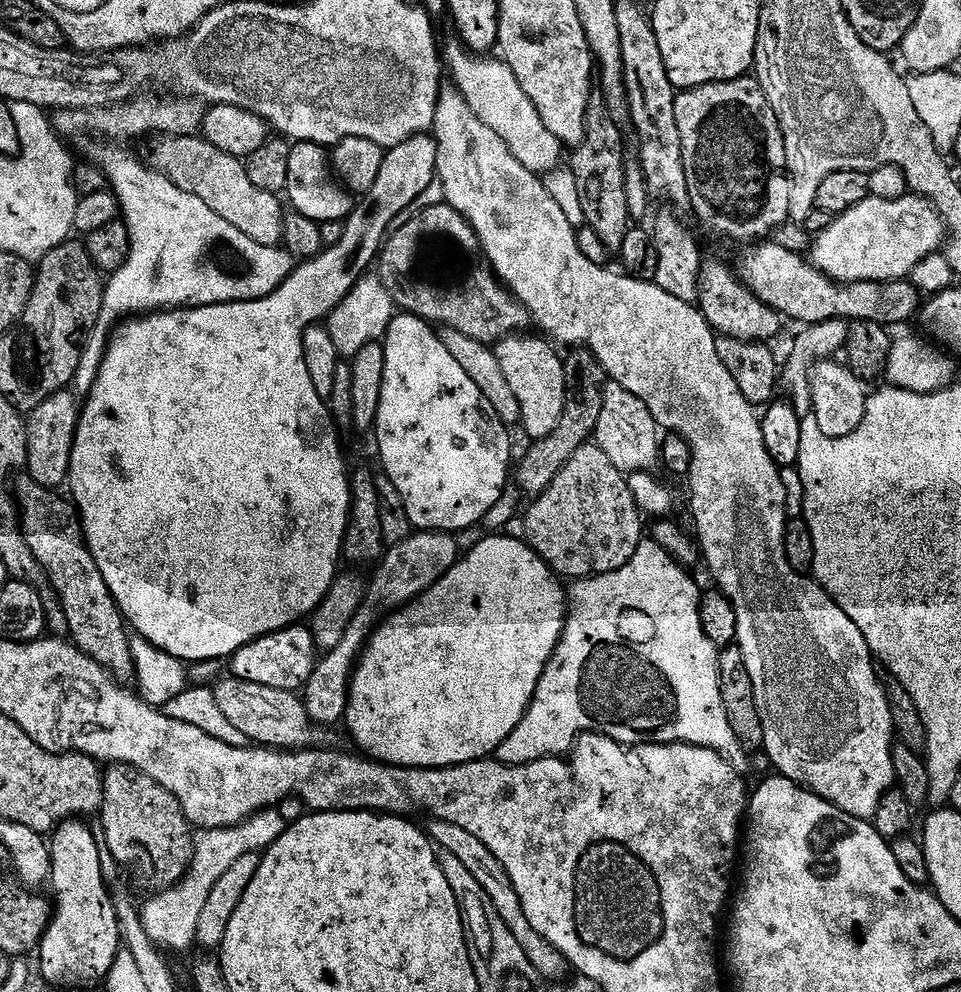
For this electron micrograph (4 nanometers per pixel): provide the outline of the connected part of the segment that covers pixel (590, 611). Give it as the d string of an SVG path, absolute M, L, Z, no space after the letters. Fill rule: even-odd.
M645 538L641 540L634 558L626 566L614 570L610 574L601 576L589 576L586 580L577 580L571 585L570 599L568 601L568 618L564 622L564 629L560 635L558 646L534 690L534 698L514 734L502 742L495 752L495 759L506 765L529 764L539 760L547 760L550 756L563 757L572 751L573 744L580 739L586 732L597 732L603 736L614 738L614 742L619 744L697 744L703 748L709 748L720 753L721 756L728 757L737 770L744 770L750 760L749 753L745 752L744 747L734 738L734 732L730 730L730 724L726 722L726 710L722 706L722 692L718 682L718 658L719 651L710 638L702 630L702 618L700 617L700 593L701 589L696 588L696 584L688 576L681 565L677 564L672 557L658 546L655 540Z

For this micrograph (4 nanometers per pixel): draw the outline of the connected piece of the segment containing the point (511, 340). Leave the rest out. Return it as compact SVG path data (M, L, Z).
M528 335L505 336L495 345L494 351L510 390L514 390L514 398L518 398L519 427L524 428L525 434L528 435L527 439L533 441L546 438L550 430L558 426L558 418L562 418L566 402L566 374L561 353L556 353L557 349L547 339L539 335L536 335L537 337Z

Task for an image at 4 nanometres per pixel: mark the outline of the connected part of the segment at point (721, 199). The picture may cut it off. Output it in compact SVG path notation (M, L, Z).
M747 75L738 80L683 89L674 102L674 118L678 118L678 134L682 134L688 203L710 231L732 240L756 242L790 220L792 182L788 174L784 131L756 79Z

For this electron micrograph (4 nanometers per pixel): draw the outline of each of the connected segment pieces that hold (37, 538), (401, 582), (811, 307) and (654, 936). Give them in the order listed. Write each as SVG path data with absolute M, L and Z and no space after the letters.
M20 475L14 480L14 499L20 514L20 529L24 532L26 546L30 546L30 554L34 554L53 590L60 595L71 643L98 666L105 668L116 680L131 681L136 675L136 667L132 664L130 632L119 606L106 586L106 578L102 578L102 570L98 570L94 562L94 554L90 554L75 503L68 498L63 500L59 491L38 486L38 482L34 482L31 476Z
M417 531L404 542L389 547L374 570L377 571L372 580L369 579L363 602L350 620L342 641L317 661L315 670L307 680L307 686L302 689L304 706L313 722L320 727L331 728L330 726L343 719L348 707L348 686L352 671L373 632L386 617L412 603L430 586L436 584L453 568L460 555L456 537L451 533Z
M756 242L745 248L748 249L741 254L738 267L740 280L781 317L789 316L800 326L827 320L865 320L893 326L906 323L911 316L913 319L922 307L922 293L907 279L842 284L819 272L803 255L790 253L785 247Z
M612 836L592 840L592 844L576 856L576 868L572 868L572 932L576 932L576 940L580 940L584 948L592 948L592 952L600 952L600 956L608 956L608 960L616 960L616 964L636 964L640 956L648 956L648 952L664 940L664 932L668 932L664 884L660 884L652 860L644 860L644 856L640 856L632 844L624 844L624 840L612 840Z

